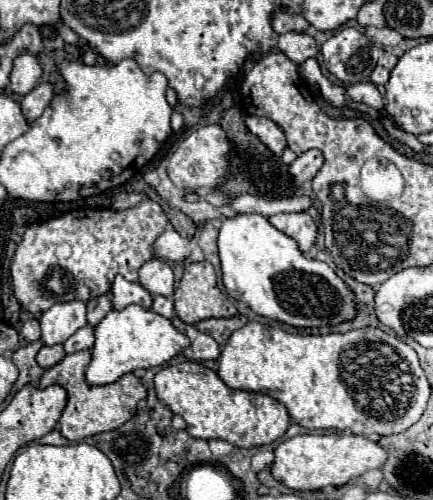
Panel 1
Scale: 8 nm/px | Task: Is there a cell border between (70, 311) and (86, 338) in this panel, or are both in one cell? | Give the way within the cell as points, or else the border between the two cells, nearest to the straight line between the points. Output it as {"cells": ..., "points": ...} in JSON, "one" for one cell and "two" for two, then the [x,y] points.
{"cells":"two","points":[[63,345],[77,330],[87,325]]}

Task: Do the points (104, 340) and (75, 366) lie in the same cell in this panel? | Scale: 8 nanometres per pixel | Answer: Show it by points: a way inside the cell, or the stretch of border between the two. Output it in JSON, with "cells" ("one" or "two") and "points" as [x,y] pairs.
{"cells":"two","points":[[92,349],[92,360],[85,372],[89,384],[93,386],[106,386],[114,384],[125,374],[133,373]]}

